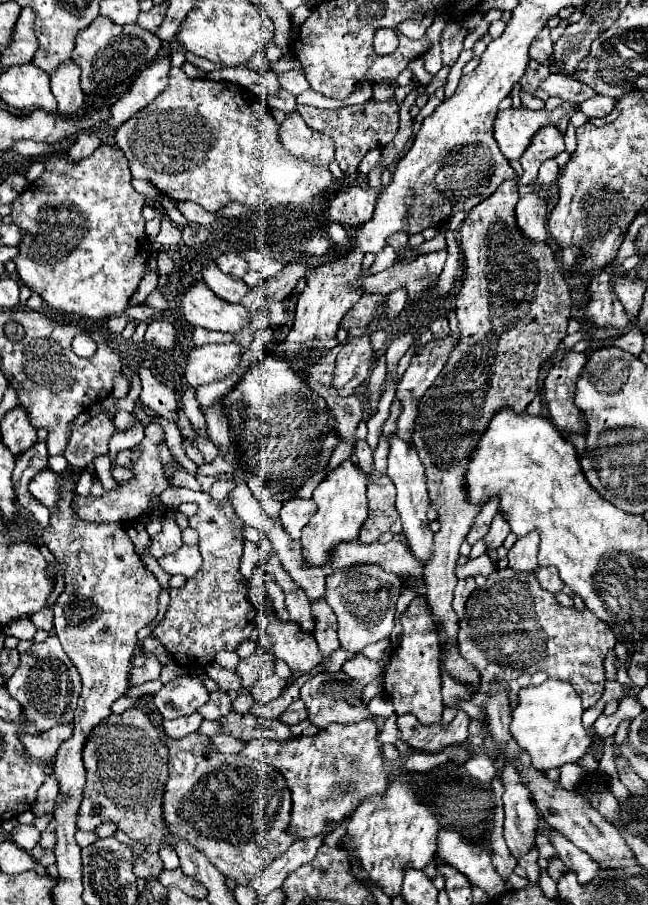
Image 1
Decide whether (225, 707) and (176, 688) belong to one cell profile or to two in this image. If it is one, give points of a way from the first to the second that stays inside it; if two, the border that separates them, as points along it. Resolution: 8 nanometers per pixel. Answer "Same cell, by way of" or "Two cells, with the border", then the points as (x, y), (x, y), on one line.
Two cells, with the border (198, 712), (198, 710), (201, 708), (201, 705), (207, 703), (210, 694)

